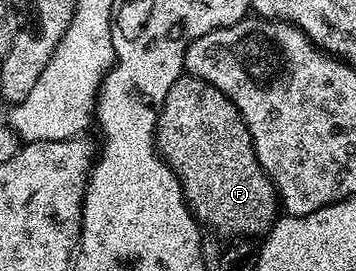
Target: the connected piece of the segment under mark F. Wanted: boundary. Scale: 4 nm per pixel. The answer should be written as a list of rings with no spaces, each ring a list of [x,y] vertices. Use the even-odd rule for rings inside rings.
[[[191,75],[177,79],[156,124],[156,150],[184,188],[192,216],[219,238],[256,239],[277,221],[276,189],[254,155],[252,136],[238,107],[218,87]]]

